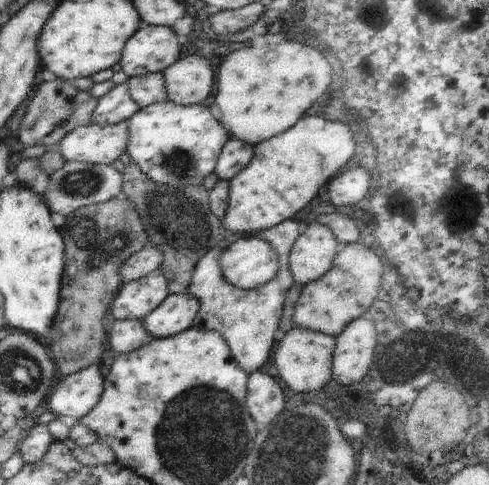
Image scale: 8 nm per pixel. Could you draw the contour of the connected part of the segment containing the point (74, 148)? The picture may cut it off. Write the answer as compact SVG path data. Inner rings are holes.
M128 119L114 125L89 124L72 130L57 146L66 161L111 165L128 149Z

